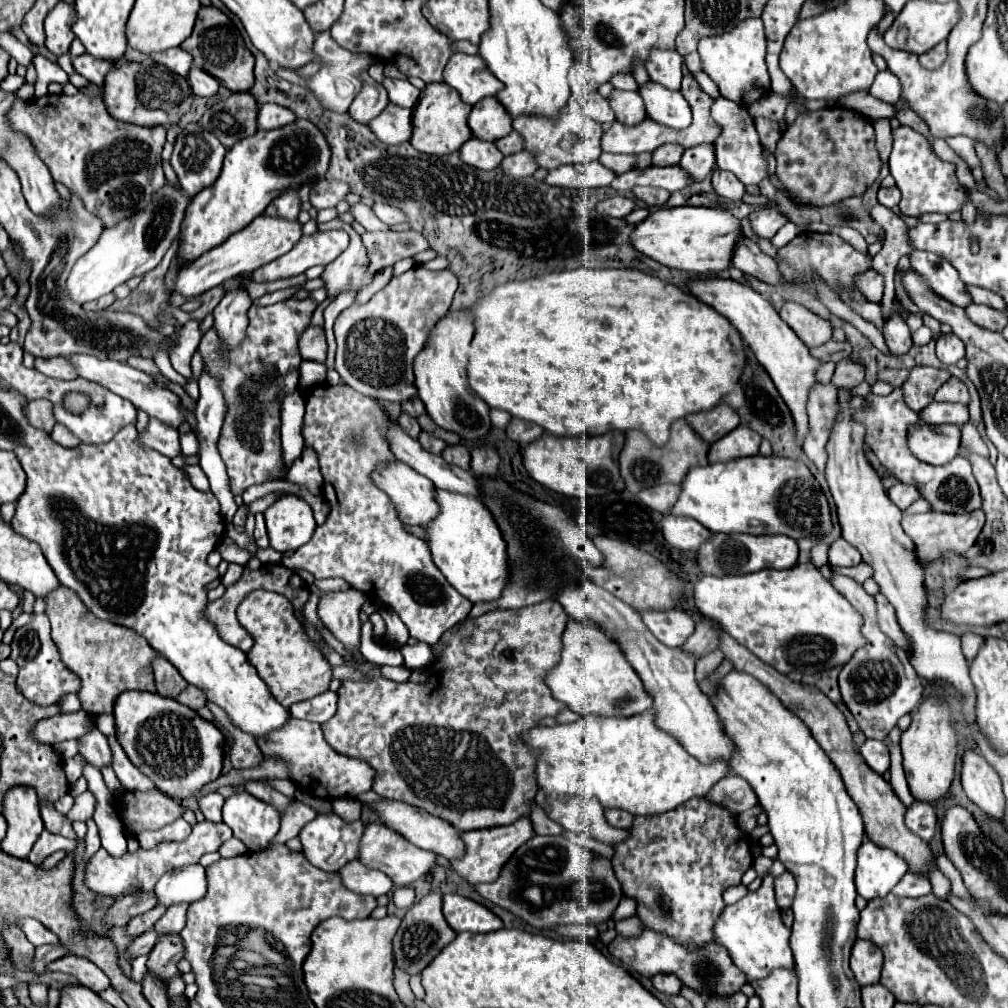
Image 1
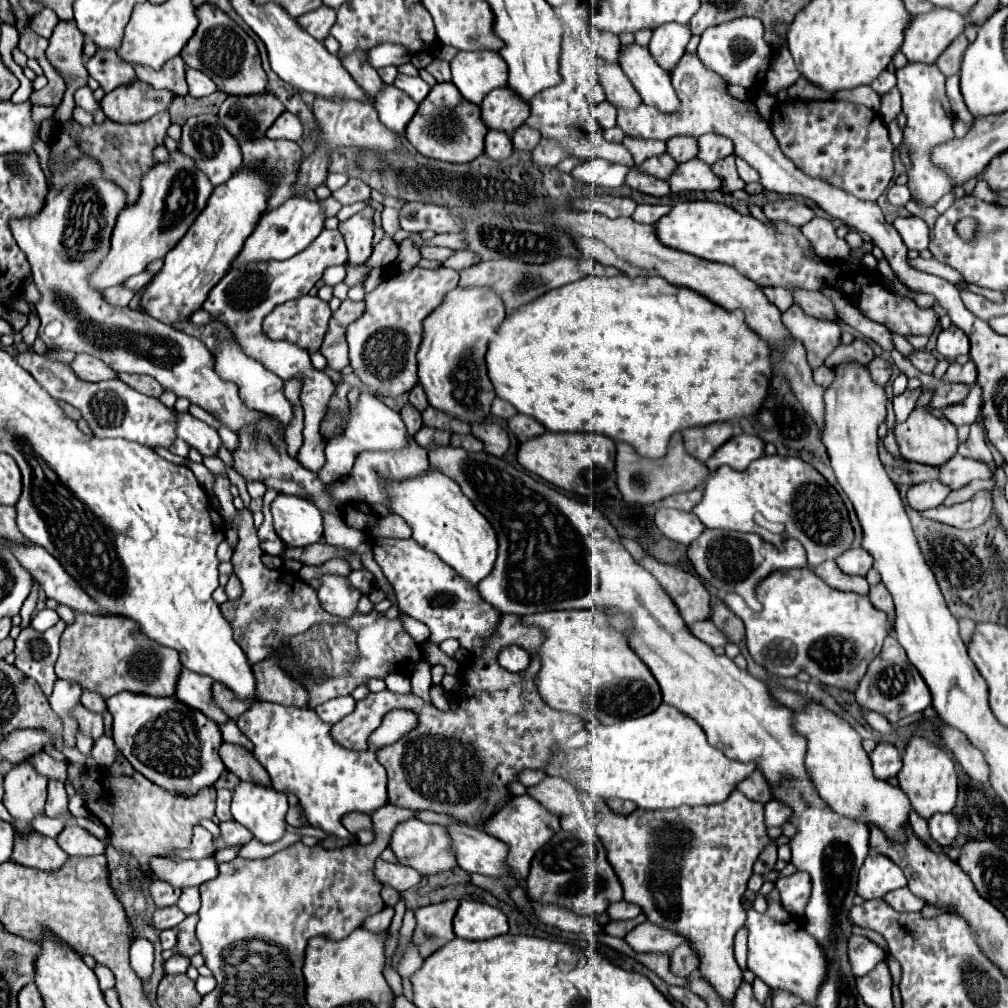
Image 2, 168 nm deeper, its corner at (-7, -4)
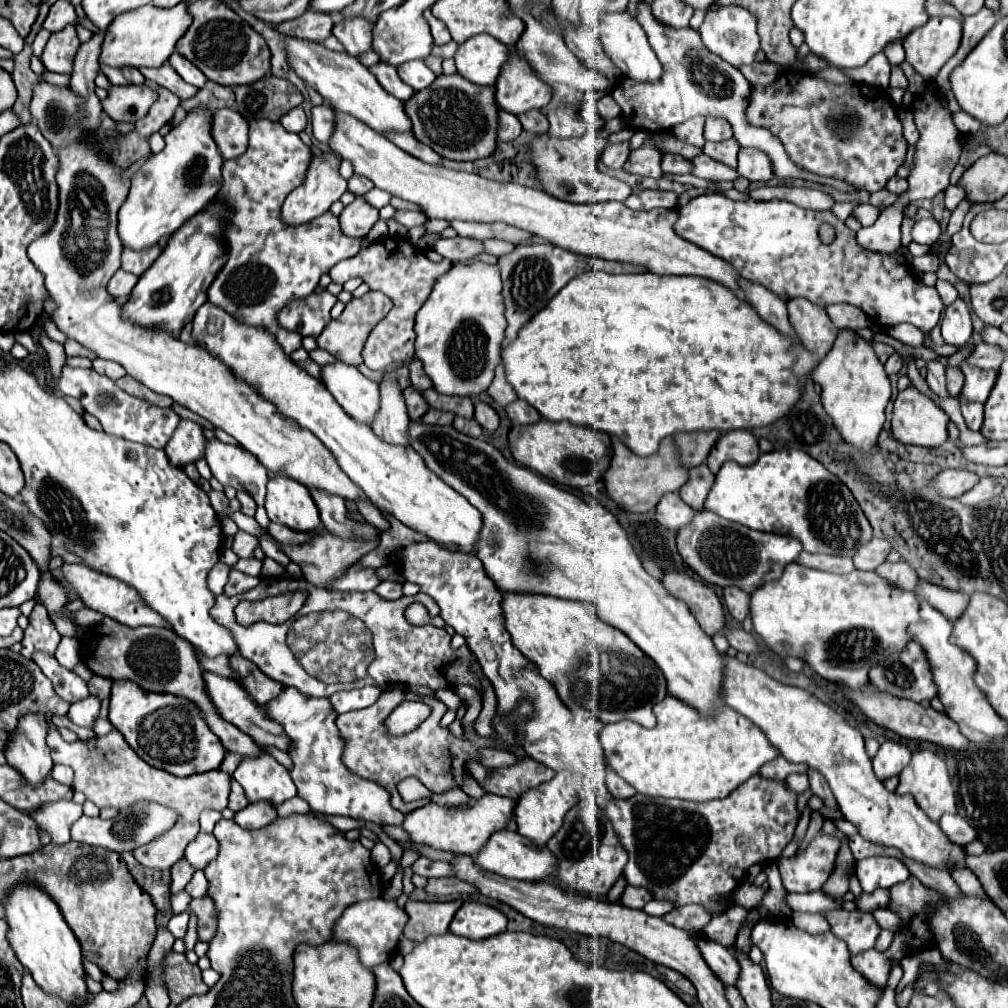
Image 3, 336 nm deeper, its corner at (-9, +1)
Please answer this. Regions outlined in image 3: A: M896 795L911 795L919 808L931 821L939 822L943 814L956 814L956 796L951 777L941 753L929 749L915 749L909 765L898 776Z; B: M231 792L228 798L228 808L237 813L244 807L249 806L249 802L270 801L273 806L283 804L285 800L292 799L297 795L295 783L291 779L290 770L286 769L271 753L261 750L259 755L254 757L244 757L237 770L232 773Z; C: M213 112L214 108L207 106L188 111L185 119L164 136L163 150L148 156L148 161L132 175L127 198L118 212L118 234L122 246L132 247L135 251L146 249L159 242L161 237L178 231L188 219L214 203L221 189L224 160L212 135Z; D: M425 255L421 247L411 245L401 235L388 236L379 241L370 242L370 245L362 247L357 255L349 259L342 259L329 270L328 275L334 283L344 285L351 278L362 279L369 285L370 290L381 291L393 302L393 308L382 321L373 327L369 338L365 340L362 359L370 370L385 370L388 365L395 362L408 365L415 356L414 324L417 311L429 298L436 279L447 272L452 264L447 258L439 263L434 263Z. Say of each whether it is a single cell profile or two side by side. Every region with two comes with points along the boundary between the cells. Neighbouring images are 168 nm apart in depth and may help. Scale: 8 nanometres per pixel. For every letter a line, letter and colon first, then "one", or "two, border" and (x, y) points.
A: one
B: two, border (233, 780), (241, 787), (244, 795), (250, 801)
C: one
D: one

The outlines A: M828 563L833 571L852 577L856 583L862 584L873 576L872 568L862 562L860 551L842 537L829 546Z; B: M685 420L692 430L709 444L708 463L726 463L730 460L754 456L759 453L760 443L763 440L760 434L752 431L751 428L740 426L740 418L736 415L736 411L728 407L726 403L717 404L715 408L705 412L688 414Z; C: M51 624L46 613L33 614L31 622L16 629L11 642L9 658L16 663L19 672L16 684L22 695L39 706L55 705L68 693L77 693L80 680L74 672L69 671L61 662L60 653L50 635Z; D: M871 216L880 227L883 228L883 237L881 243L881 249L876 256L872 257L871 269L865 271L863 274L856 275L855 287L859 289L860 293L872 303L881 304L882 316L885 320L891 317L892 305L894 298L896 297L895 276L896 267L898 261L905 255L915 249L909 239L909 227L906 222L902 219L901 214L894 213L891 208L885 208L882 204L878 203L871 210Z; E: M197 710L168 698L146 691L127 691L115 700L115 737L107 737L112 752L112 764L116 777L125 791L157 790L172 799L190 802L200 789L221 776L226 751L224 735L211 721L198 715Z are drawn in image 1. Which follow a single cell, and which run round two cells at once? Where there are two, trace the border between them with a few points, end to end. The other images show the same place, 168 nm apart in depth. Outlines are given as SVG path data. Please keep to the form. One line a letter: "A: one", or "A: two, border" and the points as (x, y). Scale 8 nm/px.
A: two, border (862, 562), (855, 565), (832, 568)
B: two, border (739, 425), (724, 435), (709, 445)
C: one
D: two, border (870, 269), (877, 271), (883, 279), (883, 292), (879, 302)
E: two, border (115, 736), (129, 761), (150, 780), (155, 789)

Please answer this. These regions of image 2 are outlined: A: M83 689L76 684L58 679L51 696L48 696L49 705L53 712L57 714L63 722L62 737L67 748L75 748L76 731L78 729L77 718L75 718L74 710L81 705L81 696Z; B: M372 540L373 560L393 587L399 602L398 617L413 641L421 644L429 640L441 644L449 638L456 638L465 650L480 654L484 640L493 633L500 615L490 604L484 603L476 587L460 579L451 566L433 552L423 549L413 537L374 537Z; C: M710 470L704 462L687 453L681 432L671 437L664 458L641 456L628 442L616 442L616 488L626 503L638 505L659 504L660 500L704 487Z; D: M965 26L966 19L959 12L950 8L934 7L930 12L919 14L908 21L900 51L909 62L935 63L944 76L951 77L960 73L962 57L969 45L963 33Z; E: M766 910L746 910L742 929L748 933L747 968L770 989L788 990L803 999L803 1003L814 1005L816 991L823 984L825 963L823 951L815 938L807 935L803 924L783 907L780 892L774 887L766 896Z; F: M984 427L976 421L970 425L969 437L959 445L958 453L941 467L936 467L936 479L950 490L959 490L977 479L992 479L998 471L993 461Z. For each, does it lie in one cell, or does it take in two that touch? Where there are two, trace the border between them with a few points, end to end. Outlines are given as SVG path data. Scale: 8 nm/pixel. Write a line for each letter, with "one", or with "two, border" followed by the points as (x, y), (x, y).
A: one
B: two, border (400, 611), (420, 621), (428, 629), (428, 639)
C: one
D: two, border (962, 33), (957, 35), (933, 62)
E: one
F: two, border (957, 453), (984, 463), (993, 474)

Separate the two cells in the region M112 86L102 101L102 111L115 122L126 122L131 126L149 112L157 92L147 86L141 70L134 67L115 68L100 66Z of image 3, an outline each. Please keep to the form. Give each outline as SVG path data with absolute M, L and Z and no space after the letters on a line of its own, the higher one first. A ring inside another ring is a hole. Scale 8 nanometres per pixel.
M101 65L100 71L106 75L112 85L116 86L140 86L147 82L141 70L134 67L115 68Z
M112 85L102 101L102 111L115 122L126 122L131 126L149 112L157 100L157 92L152 86Z

